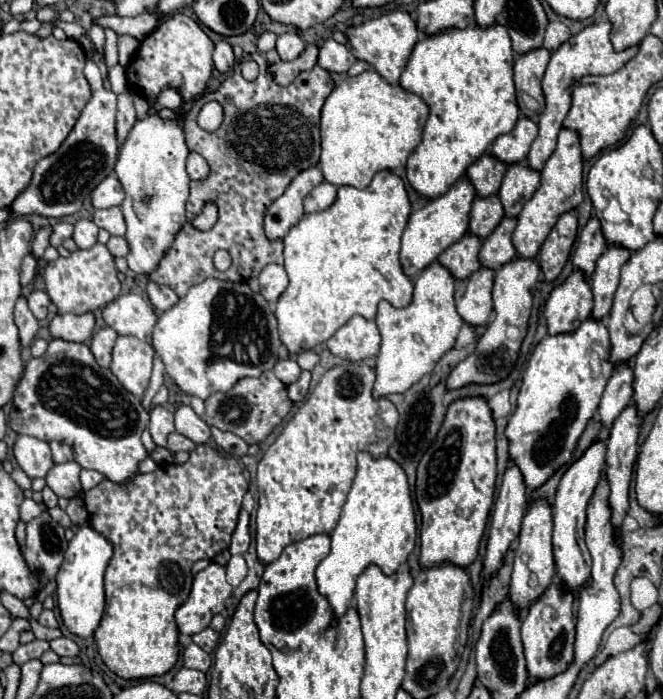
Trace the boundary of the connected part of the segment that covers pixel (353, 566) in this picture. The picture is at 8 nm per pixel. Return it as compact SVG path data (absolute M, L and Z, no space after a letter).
M359 452L357 462L357 476L331 536L331 552L315 570L317 590L327 598L333 610L331 624L337 624L337 620L347 612L355 592L357 576L367 566L375 564L383 570L383 574L395 574L413 552L417 540L415 512L403 468L399 468L399 464L387 456L375 460L367 452Z

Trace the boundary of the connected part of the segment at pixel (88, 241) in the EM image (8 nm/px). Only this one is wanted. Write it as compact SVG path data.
M79 220L75 224L75 232L73 232L73 240L79 248L91 248L97 242L97 224L93 220Z

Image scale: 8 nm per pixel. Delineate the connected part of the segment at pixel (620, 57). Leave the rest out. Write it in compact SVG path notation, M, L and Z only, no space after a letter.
M609 22L591 24L585 30L581 30L579 34L571 36L565 44L561 44L551 54L549 66L547 66L547 70L543 74L543 80L541 80L547 106L539 116L539 134L537 134L535 142L531 144L531 150L529 150L529 156L527 156L527 166L531 170L539 172L545 166L545 162L549 160L549 156L553 154L553 150L555 150L557 134L559 134L561 124L563 124L563 120L565 120L565 116L569 112L569 106L571 106L571 88L575 86L575 82L579 82L583 76L589 76L589 74L599 74L599 76L613 74L619 68L623 68L635 56L635 52L637 52L635 46L627 48L623 52L615 52L613 46L611 46L611 40L609 40L609 30L611 30Z

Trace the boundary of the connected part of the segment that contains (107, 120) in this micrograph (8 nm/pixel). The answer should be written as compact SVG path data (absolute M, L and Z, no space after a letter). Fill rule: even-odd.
M87 60L85 64L85 78L91 84L93 96L59 150L37 162L31 184L13 202L13 212L19 216L41 214L47 218L63 218L75 214L81 210L83 200L93 192L93 188L113 172L119 152L115 134L117 98L113 92L103 88L101 72L93 60Z

